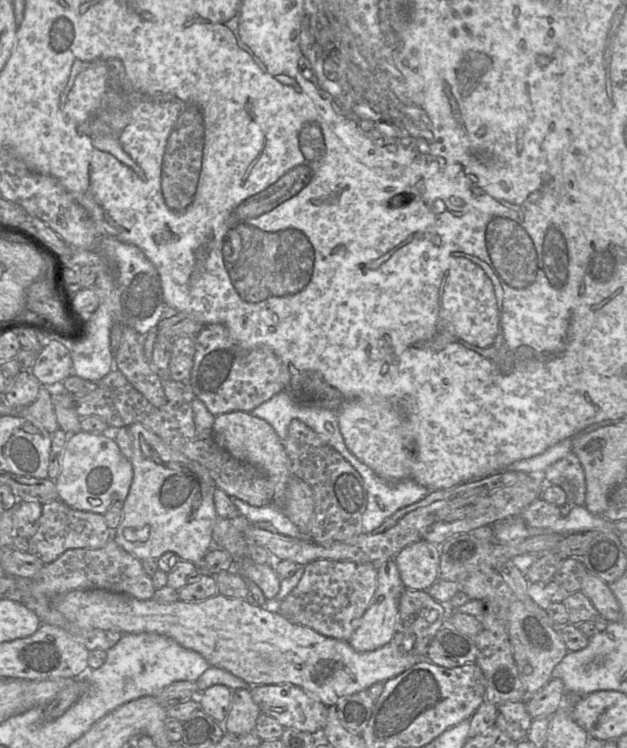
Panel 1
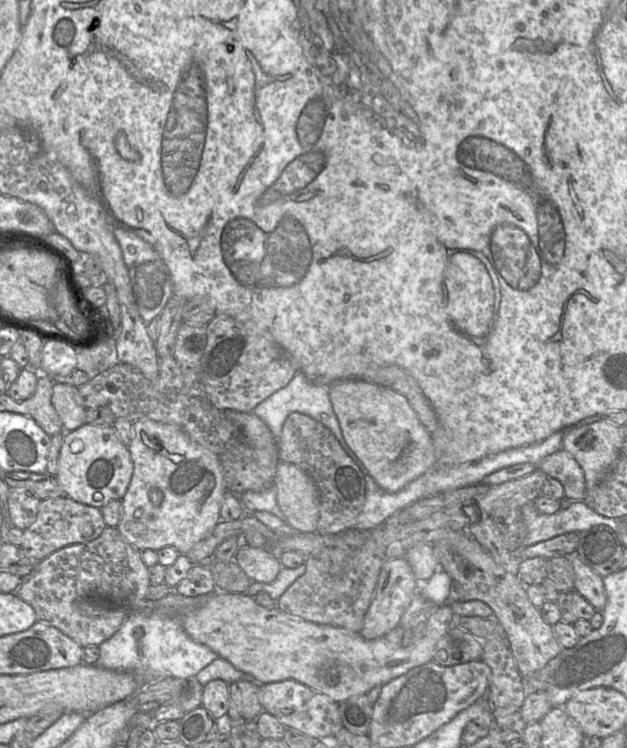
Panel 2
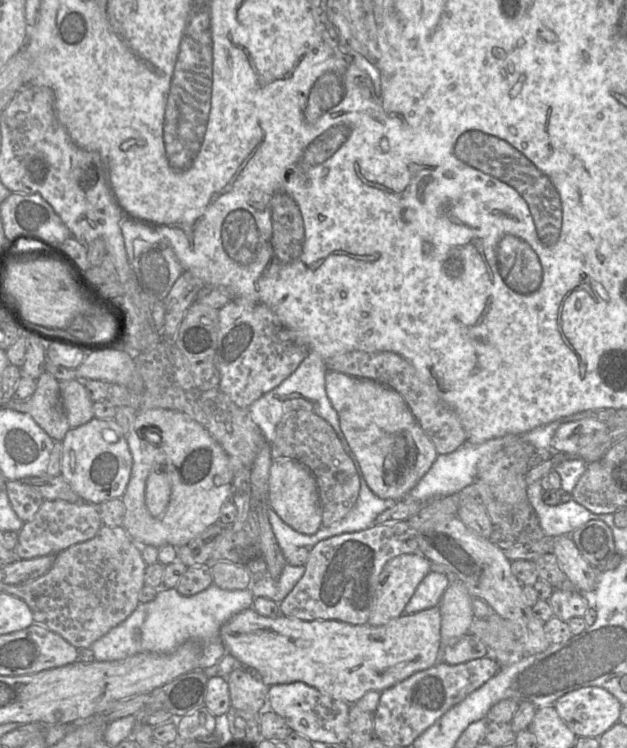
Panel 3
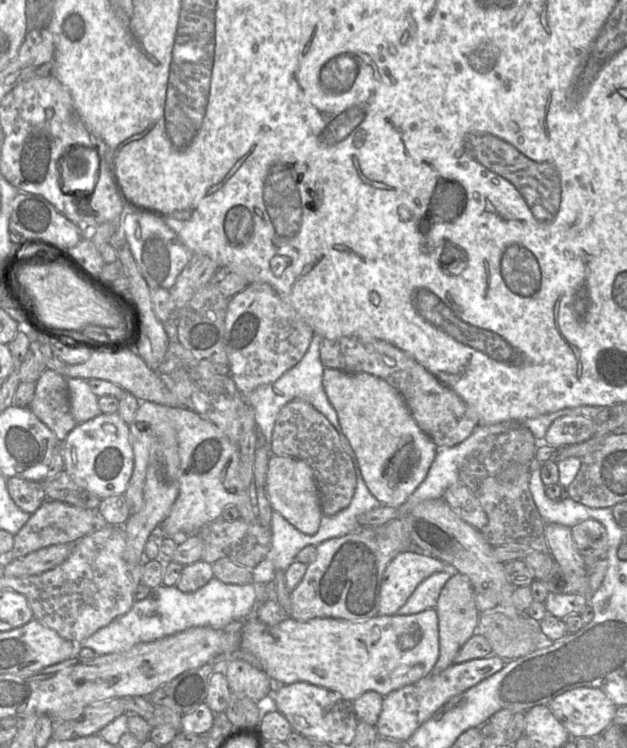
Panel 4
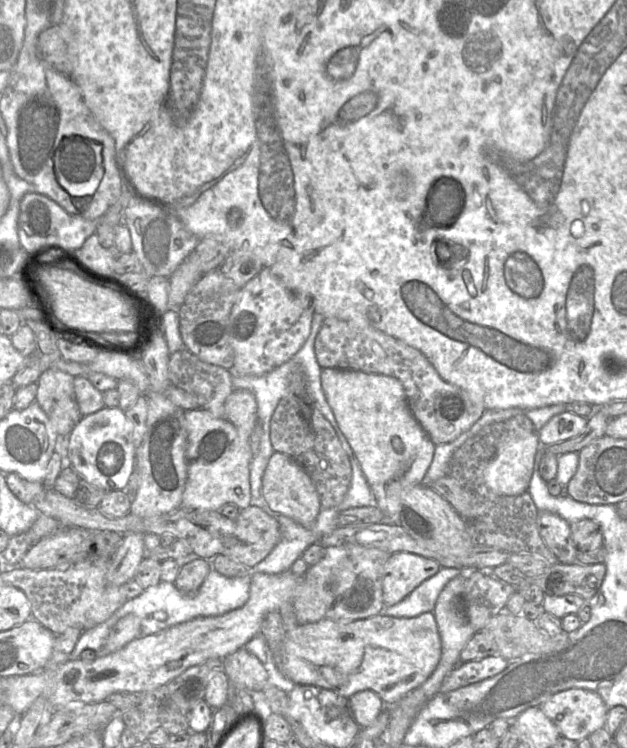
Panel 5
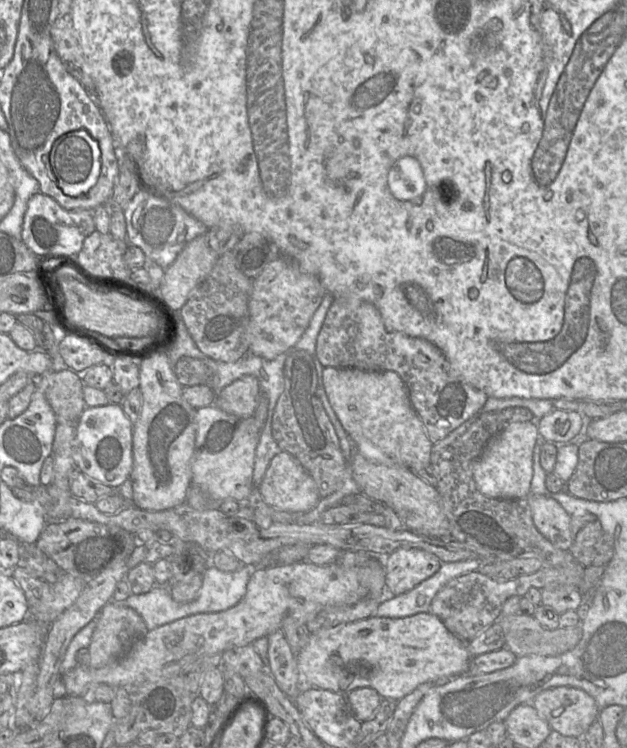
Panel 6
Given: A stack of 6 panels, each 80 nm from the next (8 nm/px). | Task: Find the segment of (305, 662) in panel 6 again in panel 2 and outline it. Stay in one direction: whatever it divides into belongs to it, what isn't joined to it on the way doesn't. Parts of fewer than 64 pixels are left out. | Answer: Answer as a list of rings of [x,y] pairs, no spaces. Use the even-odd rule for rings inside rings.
[[[215,593],[206,596],[199,607],[181,617],[186,633],[196,642],[207,646],[218,657],[229,661],[236,669],[252,675],[262,684],[292,679],[341,703],[352,696],[367,694],[375,686],[383,686],[411,669],[433,660],[438,641],[453,625],[450,605],[440,605],[426,627],[426,634],[416,643],[403,646],[403,630],[396,626],[389,633],[374,640],[364,639],[359,632],[332,625],[317,624],[296,618],[277,607],[267,609],[258,605],[248,594]]]

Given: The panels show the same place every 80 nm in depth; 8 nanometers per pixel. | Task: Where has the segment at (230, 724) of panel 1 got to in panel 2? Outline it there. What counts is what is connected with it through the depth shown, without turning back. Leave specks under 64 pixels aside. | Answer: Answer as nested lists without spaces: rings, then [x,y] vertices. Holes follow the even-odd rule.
[[[237,681],[229,685],[229,709],[231,721],[237,719],[256,720],[263,708],[258,698],[259,687],[248,681]]]

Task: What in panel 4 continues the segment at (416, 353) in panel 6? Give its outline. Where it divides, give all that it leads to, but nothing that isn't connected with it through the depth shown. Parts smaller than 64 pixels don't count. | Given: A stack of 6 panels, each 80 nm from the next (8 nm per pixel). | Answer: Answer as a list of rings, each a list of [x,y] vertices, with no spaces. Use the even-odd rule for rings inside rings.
[[[360,336],[322,338],[320,357],[324,368],[347,373],[369,373],[395,387],[403,396],[418,426],[438,448],[461,443],[478,426],[475,411],[455,391],[443,384],[416,359],[387,341]]]

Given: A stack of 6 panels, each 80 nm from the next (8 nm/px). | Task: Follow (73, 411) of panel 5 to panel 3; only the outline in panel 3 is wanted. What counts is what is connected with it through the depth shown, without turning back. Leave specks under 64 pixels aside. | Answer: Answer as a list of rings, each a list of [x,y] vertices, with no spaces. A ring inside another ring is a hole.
[[[44,371],[37,379],[33,395],[23,402],[11,400],[2,408],[30,415],[54,440],[62,441],[71,429],[59,392],[59,381]]]

